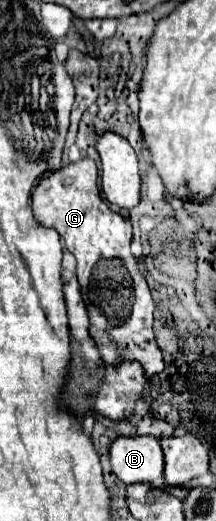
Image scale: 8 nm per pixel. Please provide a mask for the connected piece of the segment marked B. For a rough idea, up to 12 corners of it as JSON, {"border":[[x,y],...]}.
{"border":[[153,435],[117,437],[113,473],[125,483],[161,483]]}

